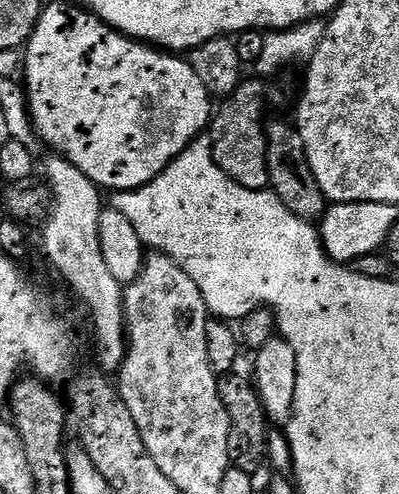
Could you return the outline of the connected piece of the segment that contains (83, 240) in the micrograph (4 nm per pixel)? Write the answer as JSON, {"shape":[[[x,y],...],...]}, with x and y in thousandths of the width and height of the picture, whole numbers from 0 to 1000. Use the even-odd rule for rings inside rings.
{"shape":[[[125,314],[115,326],[115,358],[135,393],[135,419],[103,466],[115,520],[128,540],[185,583],[188,597],[226,623],[226,650],[236,656],[236,682],[246,688],[246,731],[258,739],[248,741],[268,757],[293,757],[321,713],[321,676],[306,611],[311,581],[271,551],[261,508],[251,508],[258,393],[221,354],[143,314]]]}

